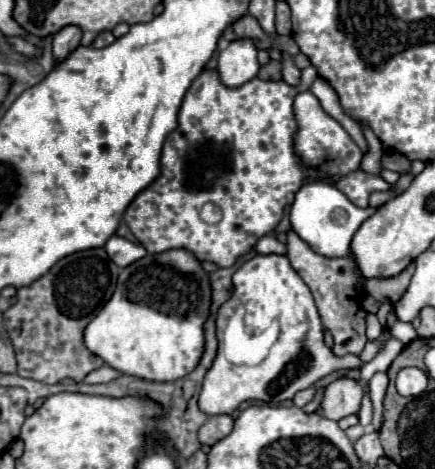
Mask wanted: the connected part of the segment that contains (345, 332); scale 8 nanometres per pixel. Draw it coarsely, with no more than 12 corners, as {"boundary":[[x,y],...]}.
{"boundary":[[293,229],[287,257],[309,285],[333,353],[367,343],[361,271],[317,255]]}

